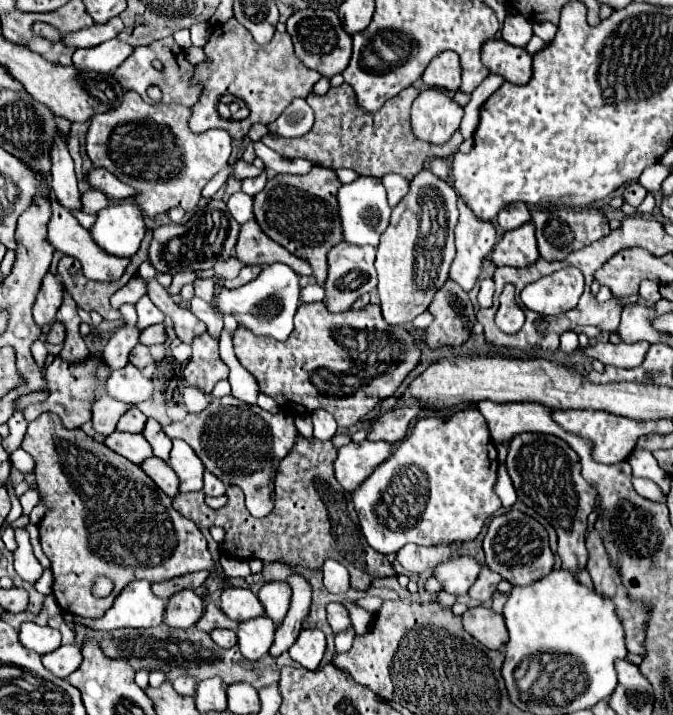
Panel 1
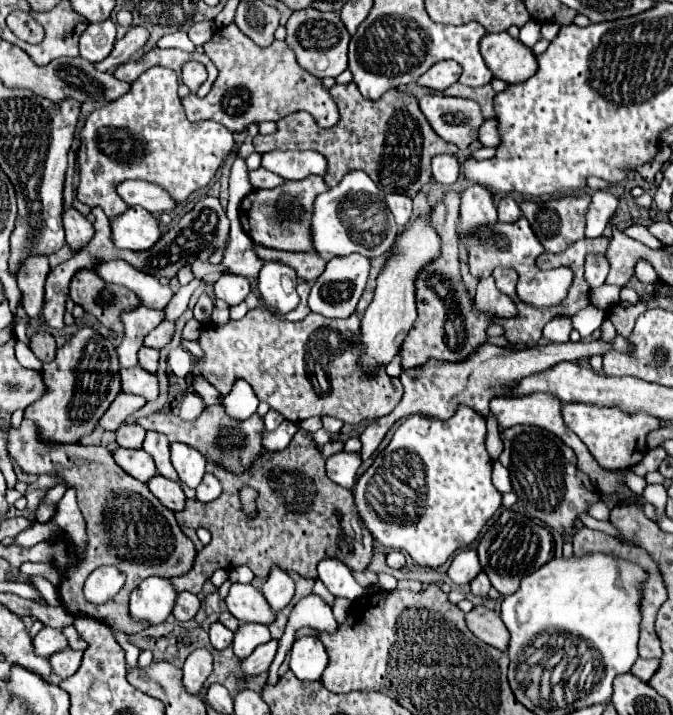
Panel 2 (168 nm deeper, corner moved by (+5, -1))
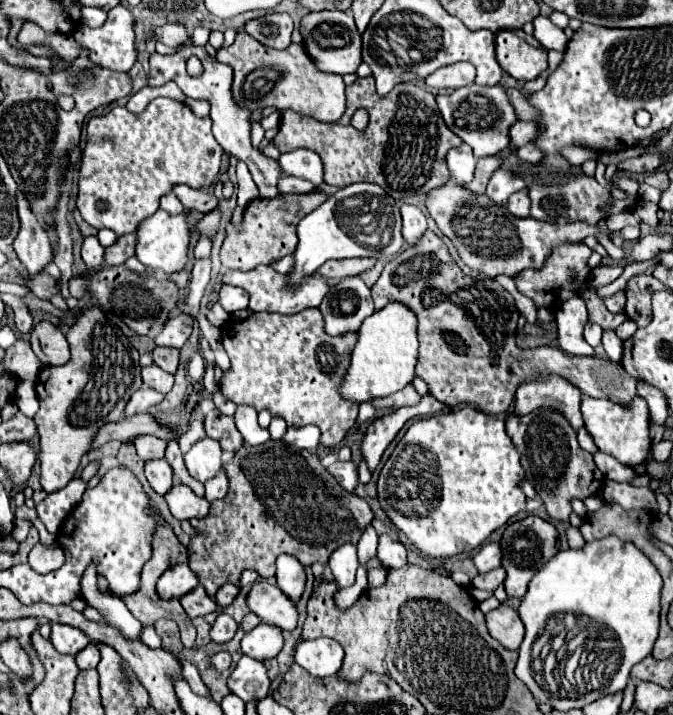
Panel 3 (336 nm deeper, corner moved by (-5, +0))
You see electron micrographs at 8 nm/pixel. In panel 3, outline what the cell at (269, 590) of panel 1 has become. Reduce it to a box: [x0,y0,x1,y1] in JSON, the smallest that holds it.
[276,555,306,603]

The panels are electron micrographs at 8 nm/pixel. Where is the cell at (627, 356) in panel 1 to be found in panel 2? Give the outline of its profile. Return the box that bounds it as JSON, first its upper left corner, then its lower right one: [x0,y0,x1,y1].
[360,334,628,460]

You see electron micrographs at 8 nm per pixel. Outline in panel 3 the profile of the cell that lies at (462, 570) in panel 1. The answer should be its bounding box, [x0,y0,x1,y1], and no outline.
[472,543,500,573]

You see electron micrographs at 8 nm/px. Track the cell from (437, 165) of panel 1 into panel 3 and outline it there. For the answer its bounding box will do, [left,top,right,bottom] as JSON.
[446,143,476,183]

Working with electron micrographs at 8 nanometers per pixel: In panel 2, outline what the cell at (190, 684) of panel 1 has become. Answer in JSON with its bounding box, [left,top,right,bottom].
[184,648,212,694]

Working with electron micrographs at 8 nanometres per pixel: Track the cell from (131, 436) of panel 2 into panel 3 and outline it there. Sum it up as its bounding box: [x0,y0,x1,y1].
[134,435,166,461]

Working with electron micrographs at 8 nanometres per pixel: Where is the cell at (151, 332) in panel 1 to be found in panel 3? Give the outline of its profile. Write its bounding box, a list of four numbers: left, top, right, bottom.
[154,313,192,349]

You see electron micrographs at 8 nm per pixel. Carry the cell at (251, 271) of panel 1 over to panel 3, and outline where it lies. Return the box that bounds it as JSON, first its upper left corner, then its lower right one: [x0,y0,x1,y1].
[220,285,250,313]

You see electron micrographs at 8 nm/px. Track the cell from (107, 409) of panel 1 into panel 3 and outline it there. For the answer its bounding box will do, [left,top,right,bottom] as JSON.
[124,387,164,417]

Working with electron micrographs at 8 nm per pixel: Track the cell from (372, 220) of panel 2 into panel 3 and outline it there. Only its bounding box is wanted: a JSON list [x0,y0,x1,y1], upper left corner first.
[286,181,402,289]

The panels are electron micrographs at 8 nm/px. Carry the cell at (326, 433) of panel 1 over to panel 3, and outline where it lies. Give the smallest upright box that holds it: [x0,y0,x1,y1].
[284,425,320,451]

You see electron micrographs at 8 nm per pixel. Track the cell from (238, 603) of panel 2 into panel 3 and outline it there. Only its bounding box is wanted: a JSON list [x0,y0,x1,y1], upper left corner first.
[246,581,298,629]

